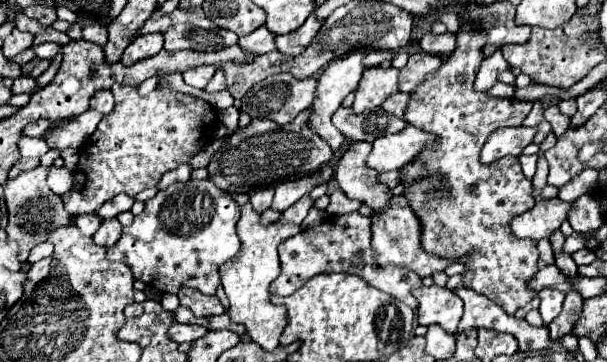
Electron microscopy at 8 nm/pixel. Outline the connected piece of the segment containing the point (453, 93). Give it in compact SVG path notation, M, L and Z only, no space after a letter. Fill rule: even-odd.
M465 21L457 33L457 49L453 55L411 93L403 119L439 137L439 143L423 149L405 165L399 181L405 187L403 195L409 207L421 221L421 247L427 253L437 253L451 261L465 257L469 251L469 261L463 261L463 285L489 297L495 305L503 307L507 315L515 315L517 309L537 295L529 289L529 277L537 273L537 243L513 237L511 231L511 219L535 205L533 185L525 179L517 157L503 157L483 165L479 153L495 129L519 127L533 103L487 97L473 89L477 67L483 61L483 47L485 35L473 29L473 21Z

